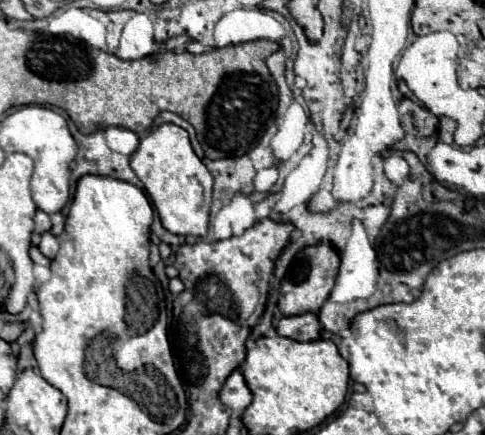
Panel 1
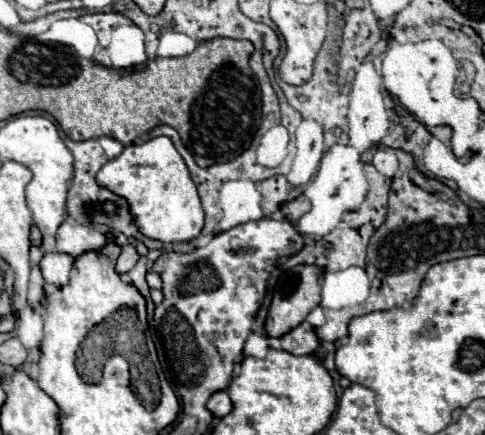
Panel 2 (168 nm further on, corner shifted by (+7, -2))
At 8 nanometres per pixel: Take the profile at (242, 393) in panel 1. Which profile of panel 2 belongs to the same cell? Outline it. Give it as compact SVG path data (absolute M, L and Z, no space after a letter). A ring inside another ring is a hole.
M220 390L220 392L212 394L210 400L208 400L208 410L214 416L218 416L218 418L226 416L228 412L232 412L232 408L234 408L234 404L232 404L232 400L230 400L230 396L228 396L226 390Z

